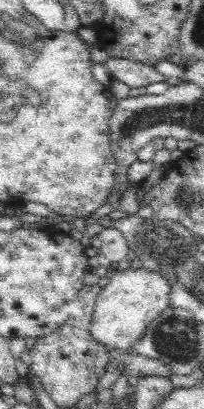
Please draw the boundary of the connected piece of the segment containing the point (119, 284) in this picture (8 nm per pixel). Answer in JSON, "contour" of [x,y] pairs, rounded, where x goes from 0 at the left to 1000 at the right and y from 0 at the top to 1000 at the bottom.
{"contour":[[[647,653],[574,663],[500,702],[466,736],[446,780],[446,819],[515,841],[520,858],[627,861],[637,848],[711,819],[721,797],[789,770],[828,746],[828,685],[765,663]]]}

